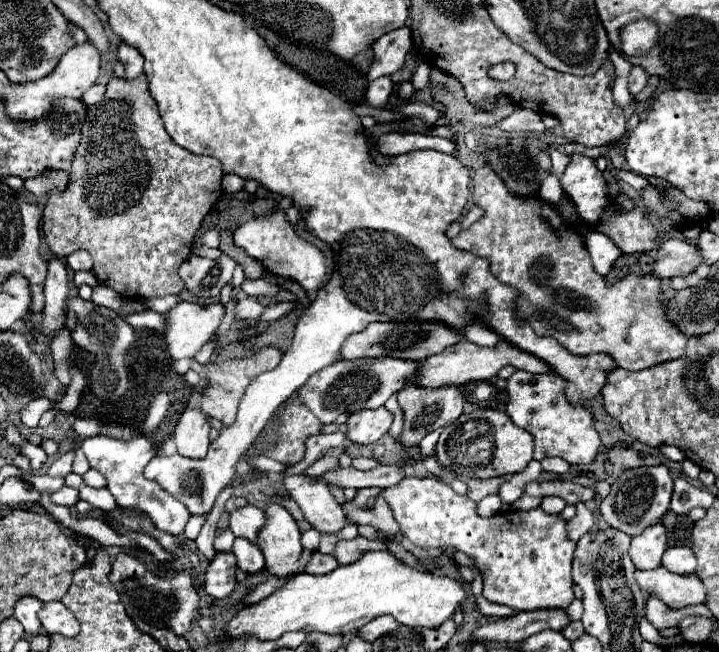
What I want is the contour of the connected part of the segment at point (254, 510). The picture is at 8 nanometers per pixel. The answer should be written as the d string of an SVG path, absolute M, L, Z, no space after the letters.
M245 505L229 513L229 529L235 533L235 537L245 537L251 543L257 541L257 531L263 525L263 521L265 513L255 505Z

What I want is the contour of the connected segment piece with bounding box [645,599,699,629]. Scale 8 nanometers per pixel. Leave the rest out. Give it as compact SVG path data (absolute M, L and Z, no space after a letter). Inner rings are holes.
M647 599L647 607L645 607L645 617L649 619L649 623L655 629L667 629L667 627L677 627L675 623L679 623L681 619L689 617L689 615L697 615L699 609L689 607L689 609L671 609L665 603L659 603L659 599Z

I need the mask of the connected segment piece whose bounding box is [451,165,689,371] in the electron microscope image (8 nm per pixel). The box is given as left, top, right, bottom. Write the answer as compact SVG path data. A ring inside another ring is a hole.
M483 165L473 173L473 205L485 213L469 229L461 231L451 239L453 247L473 253L489 261L491 273L505 285L517 289L515 315L519 321L529 323L539 337L557 339L569 353L589 355L607 353L615 359L617 367L627 371L641 371L663 361L679 359L685 355L685 343L689 337L679 333L673 323L665 317L665 305L659 299L659 279L653 275L627 275L615 285L607 285L603 275L593 269L589 251L585 249L583 237L569 231L559 211L539 197L517 197L507 189L503 179L493 171L491 165Z

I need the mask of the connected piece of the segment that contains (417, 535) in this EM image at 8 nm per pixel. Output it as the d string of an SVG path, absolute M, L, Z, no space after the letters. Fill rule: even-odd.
M407 477L403 483L383 491L383 499L391 505L399 531L411 543L421 549L455 547L457 551L469 555L475 567L483 575L483 597L493 603L513 607L515 611L531 609L565 609L573 601L573 579L571 563L575 553L575 543L567 535L567 521L561 515L549 515L541 507L529 511L509 511L491 517L481 517L477 513L477 503L467 495L457 495L449 485L439 479L419 479Z

